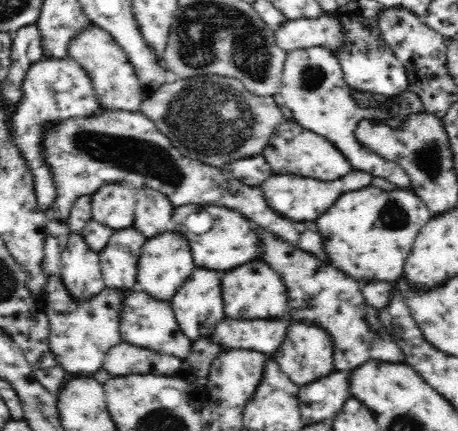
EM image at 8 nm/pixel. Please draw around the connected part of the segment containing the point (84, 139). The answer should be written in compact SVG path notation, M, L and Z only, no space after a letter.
M101 110L97 116L51 123L41 129L41 156L51 170L57 190L57 202L44 211L47 224L41 268L47 277L60 273L61 256L71 235L67 228L69 213L75 200L82 195L95 193L102 185L119 182L128 183L134 188L154 188L167 196L174 207L213 204L239 211L267 231L283 237L287 243L305 249L321 260L327 259L323 239L315 223L293 223L291 219L277 215L267 205L259 187L241 185L227 168L216 168L183 156L141 111Z

